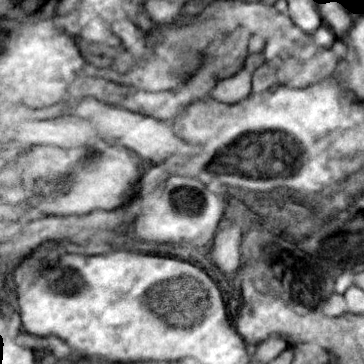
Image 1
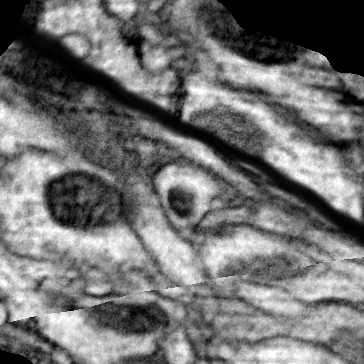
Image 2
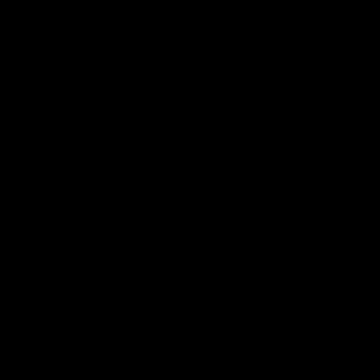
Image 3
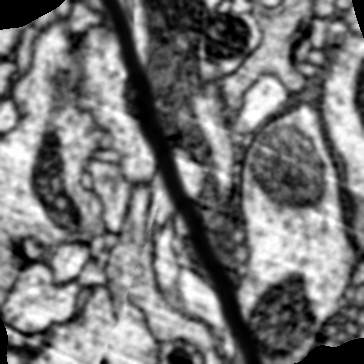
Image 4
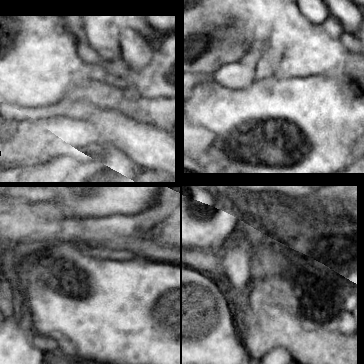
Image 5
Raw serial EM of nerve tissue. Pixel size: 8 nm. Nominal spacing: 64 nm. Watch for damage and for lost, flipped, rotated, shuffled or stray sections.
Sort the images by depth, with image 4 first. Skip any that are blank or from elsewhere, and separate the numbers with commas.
4, 2, 5, 1

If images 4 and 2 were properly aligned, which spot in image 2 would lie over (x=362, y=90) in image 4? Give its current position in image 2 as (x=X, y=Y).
(x=214, y=32)

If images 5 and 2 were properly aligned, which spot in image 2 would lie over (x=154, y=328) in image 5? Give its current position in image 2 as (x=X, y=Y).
(x=259, y=141)

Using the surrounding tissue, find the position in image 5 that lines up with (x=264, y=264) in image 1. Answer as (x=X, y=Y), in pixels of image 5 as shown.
(x=274, y=277)

